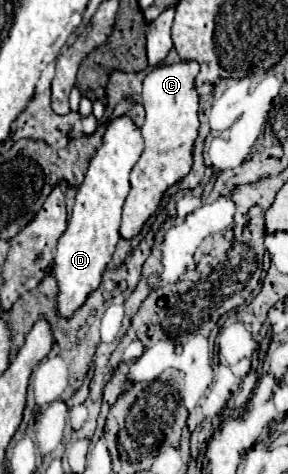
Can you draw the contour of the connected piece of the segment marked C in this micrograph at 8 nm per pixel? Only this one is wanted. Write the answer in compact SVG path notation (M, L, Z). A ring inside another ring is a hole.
M180 61L176 65L160 65L152 69L144 79L142 107L146 119L142 125L144 151L136 161L130 175L130 195L124 203L120 237L134 239L150 215L156 213L164 193L182 181L192 169L192 149L198 137L198 91L194 89L194 79L198 75L198 65L194 61Z

